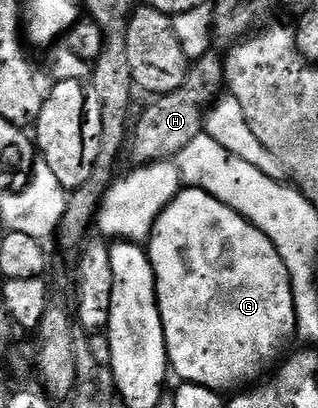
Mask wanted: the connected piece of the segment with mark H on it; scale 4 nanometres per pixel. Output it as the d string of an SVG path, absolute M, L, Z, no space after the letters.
M211 51L197 58L189 66L185 85L154 99L159 101L152 102L139 115L138 126L135 129L133 126L128 137L128 157L130 153L135 166L174 159L192 139L203 133L206 110L219 100L224 89L224 65L216 53Z

